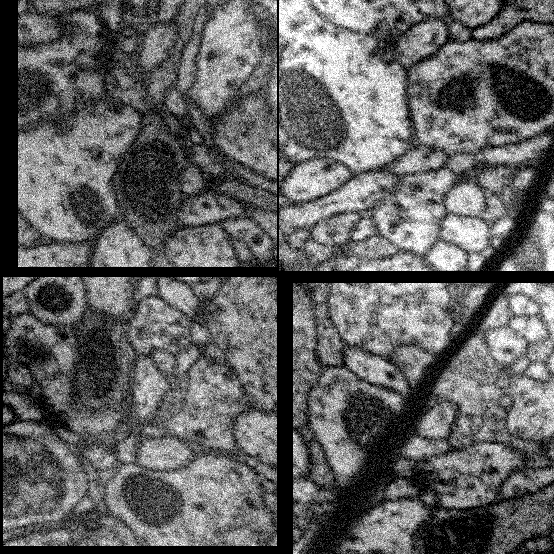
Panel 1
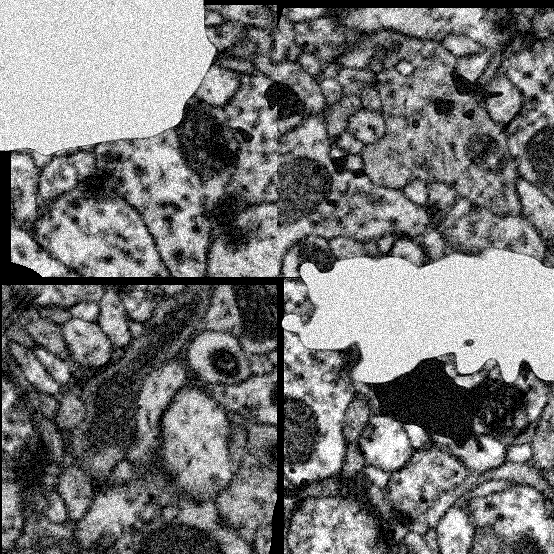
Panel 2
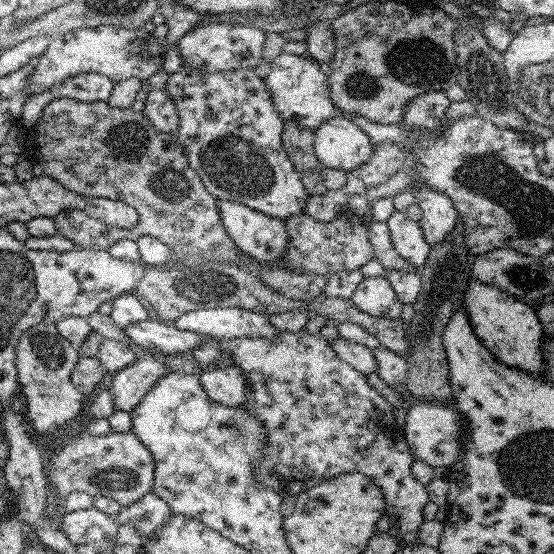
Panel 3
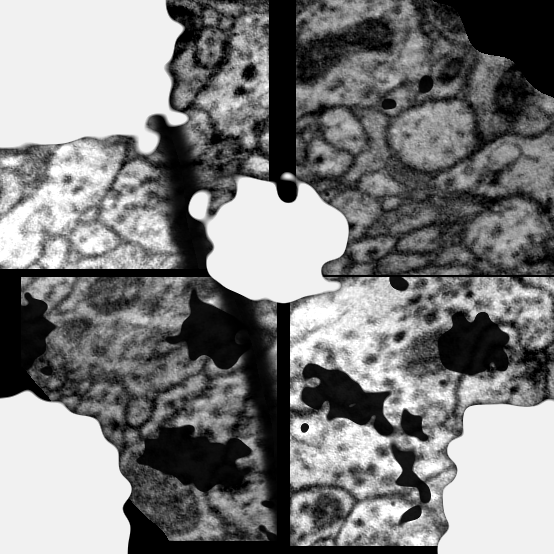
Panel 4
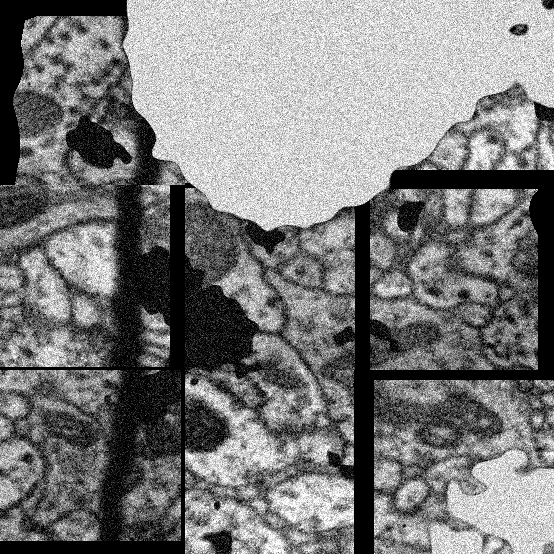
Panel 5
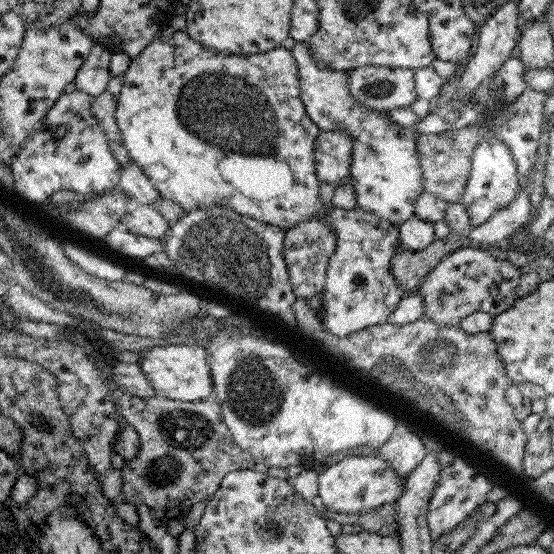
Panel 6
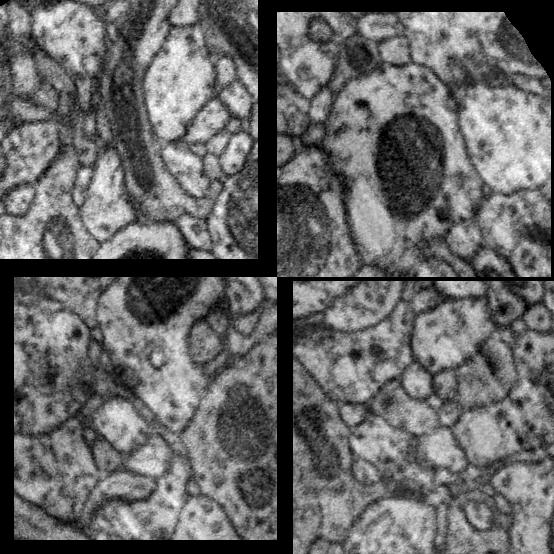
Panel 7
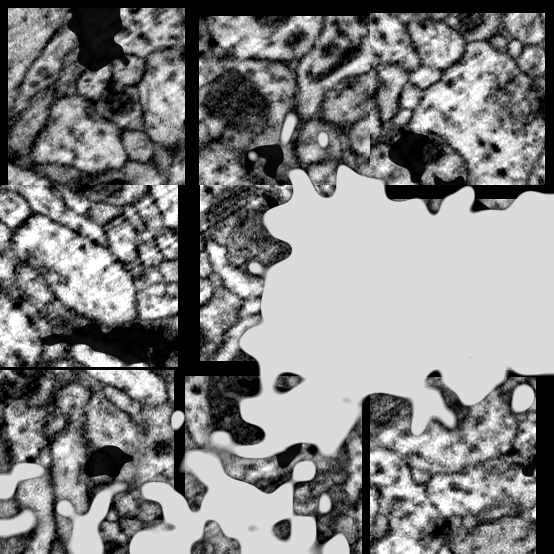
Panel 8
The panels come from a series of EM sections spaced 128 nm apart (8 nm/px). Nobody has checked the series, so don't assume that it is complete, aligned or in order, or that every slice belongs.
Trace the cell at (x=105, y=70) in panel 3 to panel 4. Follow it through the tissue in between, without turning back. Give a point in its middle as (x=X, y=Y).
(x=82, y=167)

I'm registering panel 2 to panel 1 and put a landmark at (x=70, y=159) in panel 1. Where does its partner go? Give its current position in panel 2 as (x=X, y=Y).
(x=168, y=479)

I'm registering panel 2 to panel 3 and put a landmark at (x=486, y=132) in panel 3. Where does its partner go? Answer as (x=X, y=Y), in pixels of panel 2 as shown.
(x=531, y=497)

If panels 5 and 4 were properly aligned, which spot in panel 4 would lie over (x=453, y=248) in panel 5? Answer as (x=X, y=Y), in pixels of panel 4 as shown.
(x=216, y=431)

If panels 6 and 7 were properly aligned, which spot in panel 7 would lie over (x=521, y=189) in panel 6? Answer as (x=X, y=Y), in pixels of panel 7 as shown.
(x=498, y=456)

